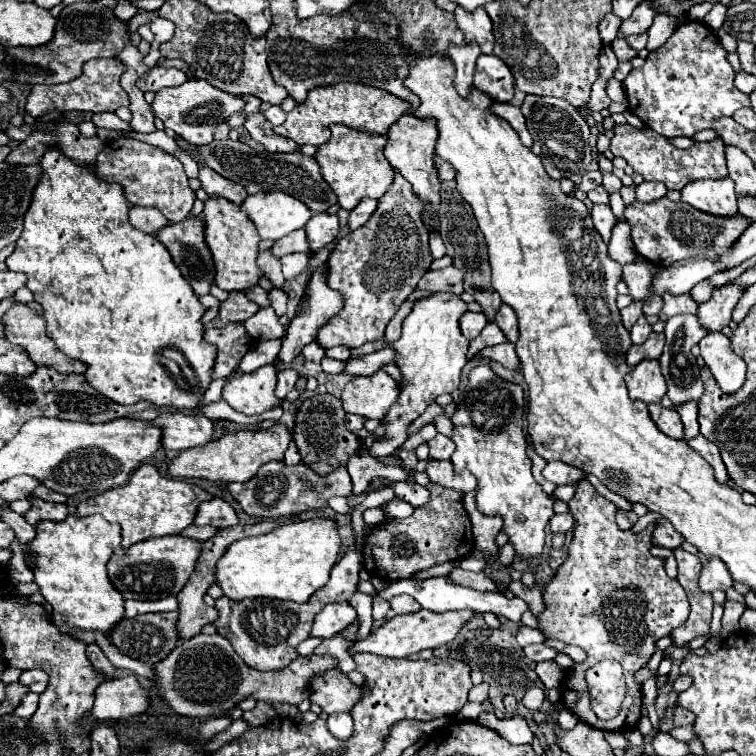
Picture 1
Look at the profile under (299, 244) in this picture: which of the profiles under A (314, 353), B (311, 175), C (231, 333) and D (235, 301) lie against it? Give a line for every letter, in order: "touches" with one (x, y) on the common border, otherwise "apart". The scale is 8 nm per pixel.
A: apart
B: apart
C: apart
D: apart

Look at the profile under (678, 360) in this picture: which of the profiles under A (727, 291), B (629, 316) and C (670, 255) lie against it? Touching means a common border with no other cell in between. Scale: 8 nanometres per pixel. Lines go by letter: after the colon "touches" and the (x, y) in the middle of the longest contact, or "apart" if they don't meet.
A: touches (701, 323)
B: apart
C: apart

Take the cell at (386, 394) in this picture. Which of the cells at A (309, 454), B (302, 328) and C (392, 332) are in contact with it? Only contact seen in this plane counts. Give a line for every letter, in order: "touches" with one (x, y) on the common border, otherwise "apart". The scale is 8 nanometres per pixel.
A: touches (342, 406)
B: apart
C: apart

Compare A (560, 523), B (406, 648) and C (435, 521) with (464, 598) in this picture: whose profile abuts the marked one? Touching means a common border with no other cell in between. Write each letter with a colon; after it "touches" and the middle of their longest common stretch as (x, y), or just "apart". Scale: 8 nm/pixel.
A: apart
B: touches (448, 610)
C: touches (401, 579)

